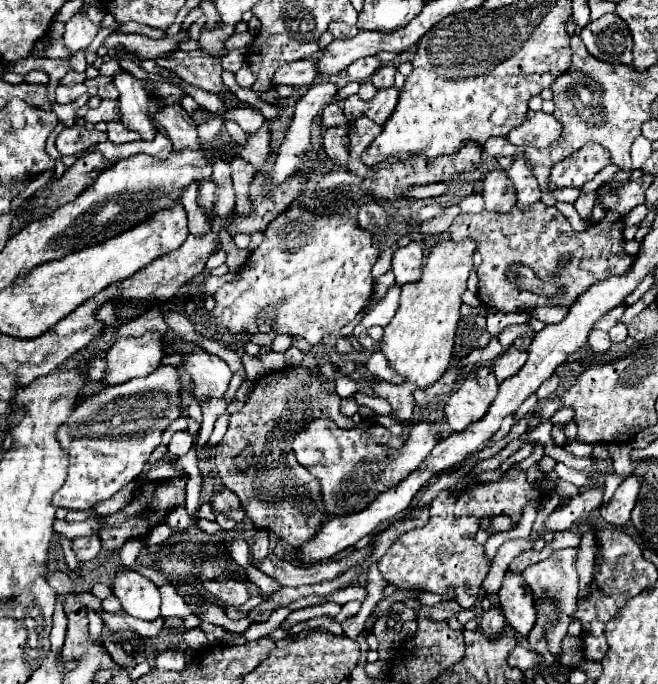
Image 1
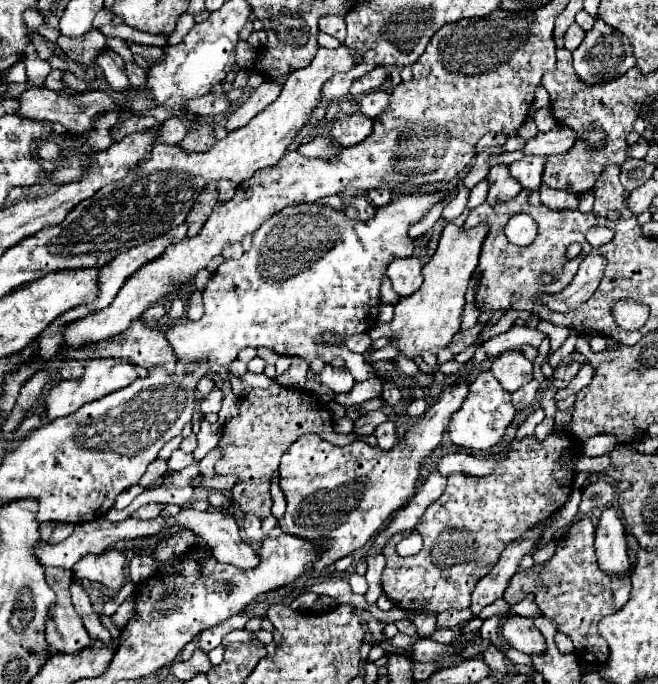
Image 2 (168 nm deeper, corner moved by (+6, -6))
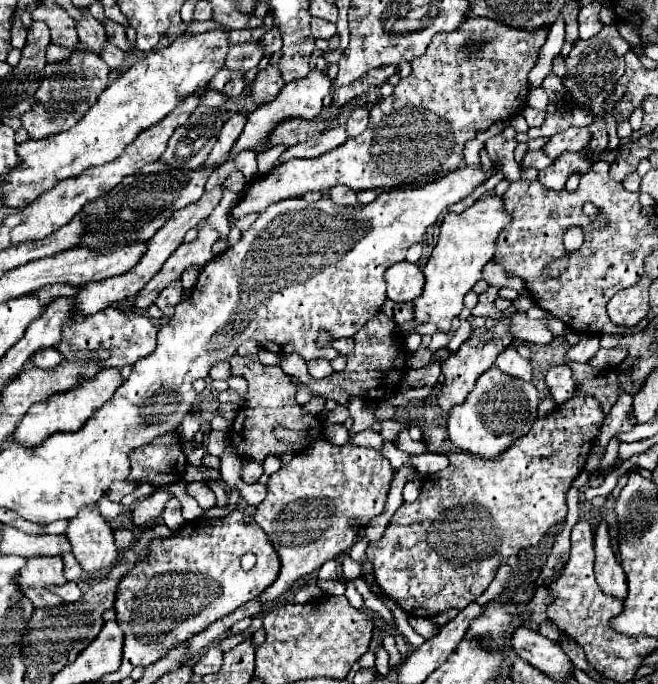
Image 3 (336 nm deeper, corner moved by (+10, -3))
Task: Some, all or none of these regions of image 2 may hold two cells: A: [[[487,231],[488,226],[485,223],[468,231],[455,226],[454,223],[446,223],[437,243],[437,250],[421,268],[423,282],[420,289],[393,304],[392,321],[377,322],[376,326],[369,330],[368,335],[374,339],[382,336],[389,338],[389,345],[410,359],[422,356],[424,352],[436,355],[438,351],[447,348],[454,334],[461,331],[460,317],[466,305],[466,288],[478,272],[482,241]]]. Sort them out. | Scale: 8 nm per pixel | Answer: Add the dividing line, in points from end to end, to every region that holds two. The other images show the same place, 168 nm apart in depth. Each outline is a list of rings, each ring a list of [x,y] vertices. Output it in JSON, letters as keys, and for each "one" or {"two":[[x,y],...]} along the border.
{"A":"one"}

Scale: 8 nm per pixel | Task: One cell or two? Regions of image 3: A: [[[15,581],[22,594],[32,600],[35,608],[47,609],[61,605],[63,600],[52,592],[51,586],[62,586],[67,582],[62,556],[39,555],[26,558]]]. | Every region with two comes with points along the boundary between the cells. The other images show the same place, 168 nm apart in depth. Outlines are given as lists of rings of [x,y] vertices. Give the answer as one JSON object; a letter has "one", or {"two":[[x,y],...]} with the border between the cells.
{"A":"one"}

